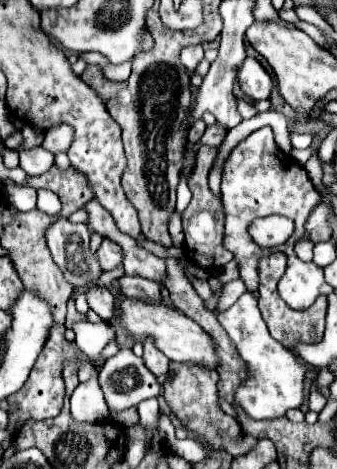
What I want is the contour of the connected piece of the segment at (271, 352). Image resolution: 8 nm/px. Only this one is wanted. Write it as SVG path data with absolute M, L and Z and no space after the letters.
M243 293L235 305L231 305L227 311L217 313L219 323L225 327L229 337L233 339L239 357L245 361L249 375L247 379L237 387L235 391L235 403L251 417L257 421L263 419L275 419L275 417L285 417L289 409L301 407L305 403L305 379L311 369L321 373L319 367L313 367L293 355L289 349L285 349L279 341L275 341L267 325L259 313L257 299L253 293Z

